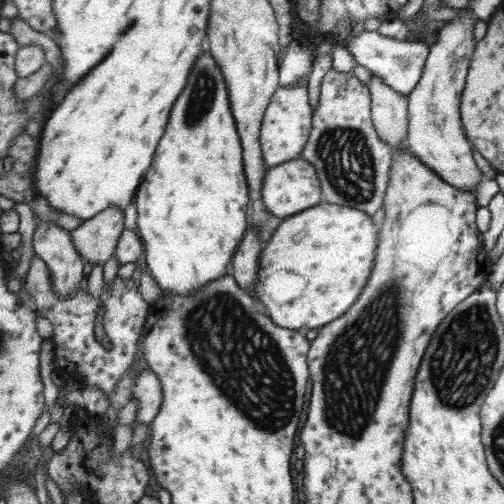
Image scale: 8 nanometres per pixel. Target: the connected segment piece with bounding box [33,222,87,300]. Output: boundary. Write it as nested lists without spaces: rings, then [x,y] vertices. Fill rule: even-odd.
[[[39,222],[33,234],[33,248],[47,262],[52,273],[55,291],[65,300],[71,299],[83,280],[85,259],[75,247],[72,232],[55,222]]]

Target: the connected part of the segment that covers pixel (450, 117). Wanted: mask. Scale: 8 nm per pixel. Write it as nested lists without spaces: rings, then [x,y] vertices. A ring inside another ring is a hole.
[[[467,6],[467,8],[459,8],[454,18],[447,20],[441,28],[438,28],[434,43],[428,46],[423,72],[421,72],[413,90],[406,96],[407,136],[405,136],[406,148],[423,166],[431,168],[431,172],[435,172],[435,176],[439,176],[445,184],[451,184],[453,188],[457,188],[461,192],[471,192],[473,195],[475,195],[475,188],[483,176],[481,176],[481,171],[477,169],[475,159],[472,156],[472,147],[462,130],[459,103],[471,51],[474,51],[476,43],[473,36],[476,34],[477,22],[476,16]]]

